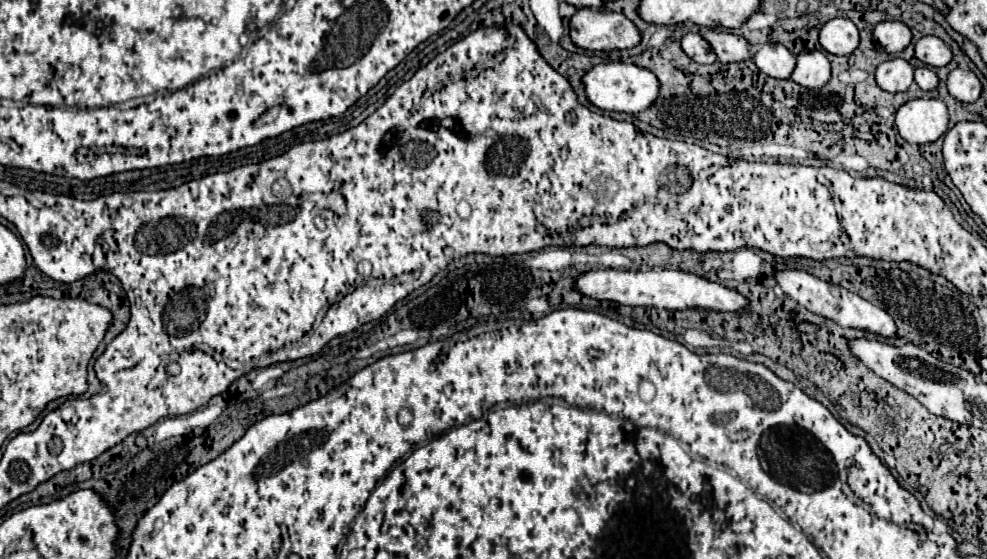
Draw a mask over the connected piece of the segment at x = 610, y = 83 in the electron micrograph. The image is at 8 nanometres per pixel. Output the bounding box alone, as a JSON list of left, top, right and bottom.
[582,62,658,114]

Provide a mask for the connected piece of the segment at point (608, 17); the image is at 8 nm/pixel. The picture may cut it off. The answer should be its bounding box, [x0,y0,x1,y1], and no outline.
[570,8,640,50]

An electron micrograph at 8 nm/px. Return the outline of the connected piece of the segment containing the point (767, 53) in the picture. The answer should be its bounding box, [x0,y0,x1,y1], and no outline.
[754,44,796,80]

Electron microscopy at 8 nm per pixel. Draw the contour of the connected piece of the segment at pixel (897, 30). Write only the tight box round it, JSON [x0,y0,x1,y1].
[874,20,910,54]

